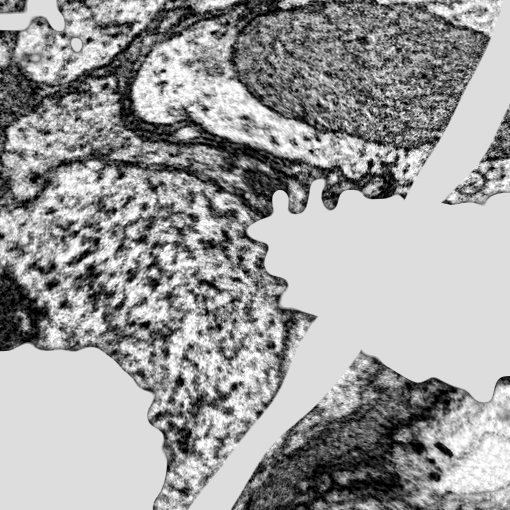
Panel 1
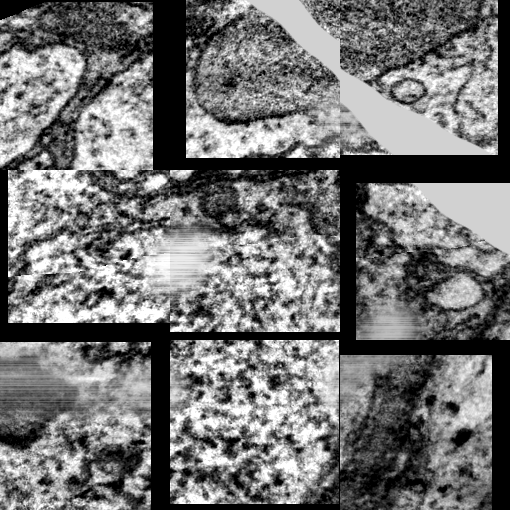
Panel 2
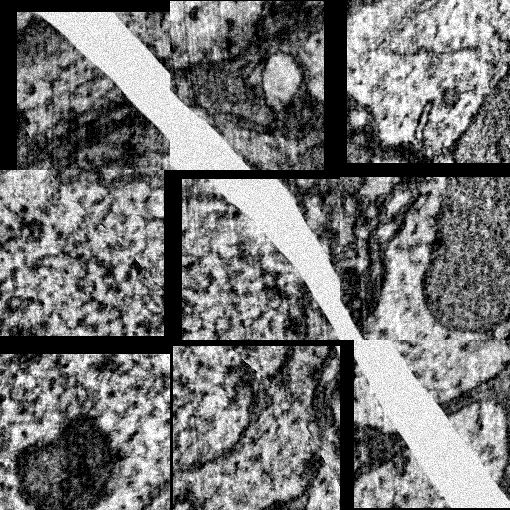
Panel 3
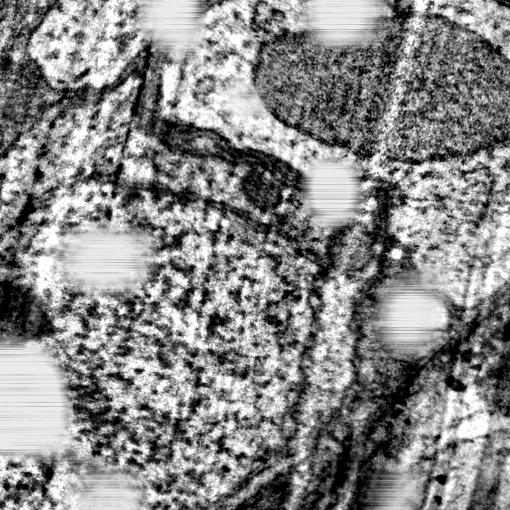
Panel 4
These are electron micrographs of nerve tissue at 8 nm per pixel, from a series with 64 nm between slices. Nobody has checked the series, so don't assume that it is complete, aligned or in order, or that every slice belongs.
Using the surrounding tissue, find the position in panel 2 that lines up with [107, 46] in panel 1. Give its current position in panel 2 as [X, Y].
[30, 122]

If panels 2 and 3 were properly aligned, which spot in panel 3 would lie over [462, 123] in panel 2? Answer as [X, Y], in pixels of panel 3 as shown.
[419, 44]

